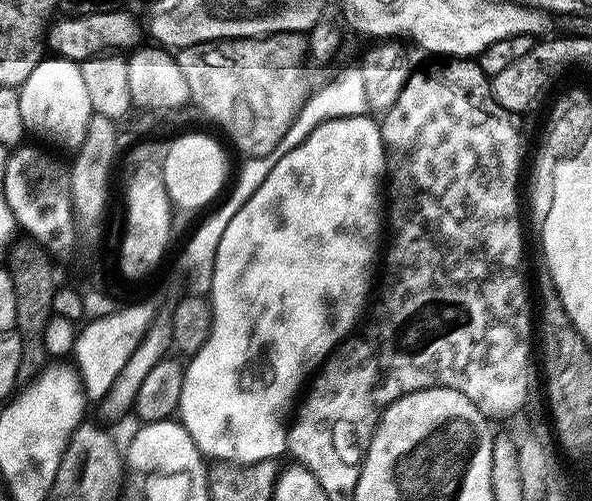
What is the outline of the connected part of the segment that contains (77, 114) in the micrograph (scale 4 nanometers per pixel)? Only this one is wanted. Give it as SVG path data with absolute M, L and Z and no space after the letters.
M45 58L34 67L26 82L19 87L20 111L28 133L56 142L63 148L77 150L83 144L88 121L94 115L80 66L76 61Z

